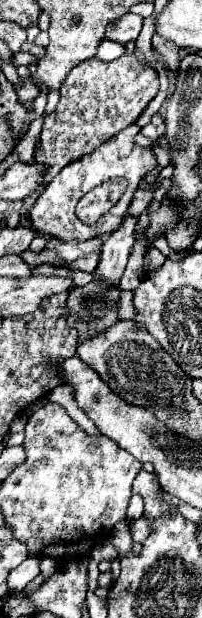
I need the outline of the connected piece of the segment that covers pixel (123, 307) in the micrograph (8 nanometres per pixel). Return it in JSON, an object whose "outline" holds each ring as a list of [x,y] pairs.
{"outline":[[[122,290],[118,305],[118,314],[121,320],[133,320],[135,309],[133,304],[133,292]]]}

